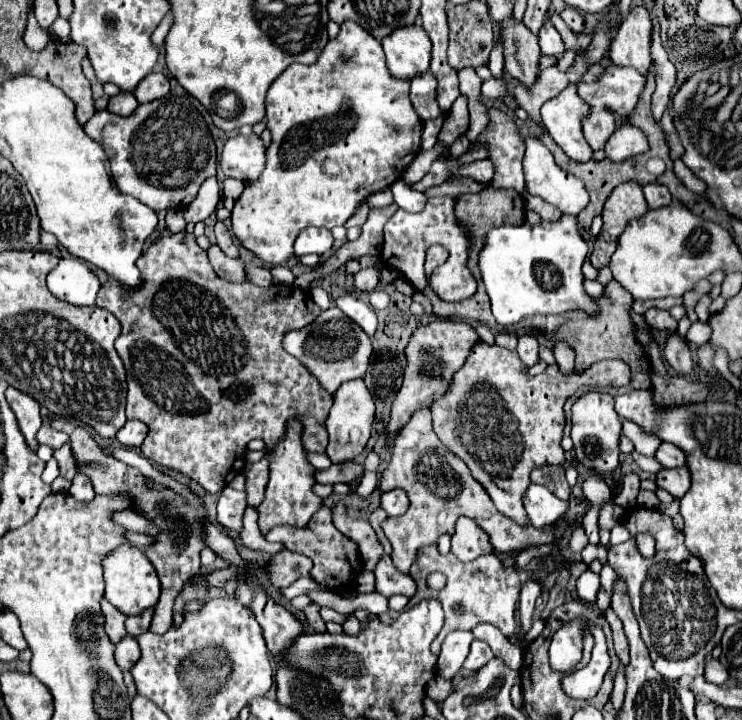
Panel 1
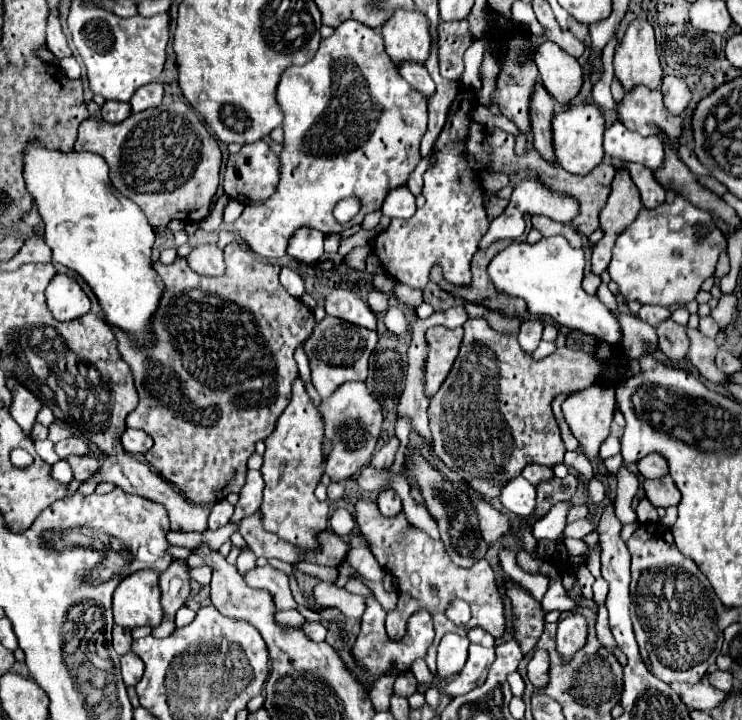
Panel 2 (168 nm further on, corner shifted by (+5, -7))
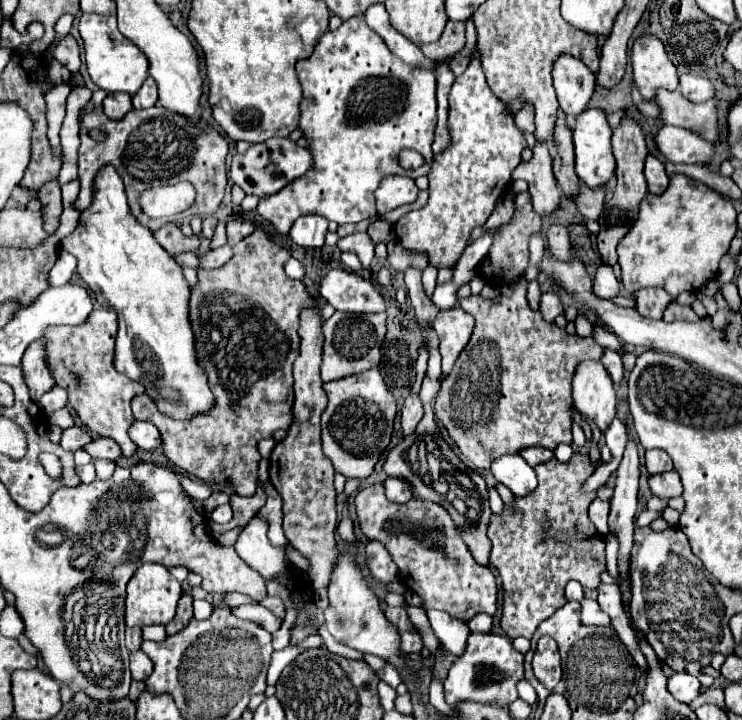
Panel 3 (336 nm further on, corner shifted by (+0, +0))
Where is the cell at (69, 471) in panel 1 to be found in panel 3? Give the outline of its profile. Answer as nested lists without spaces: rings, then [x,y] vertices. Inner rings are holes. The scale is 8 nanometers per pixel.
[[[95,438],[91,440],[87,446],[85,446],[87,454],[97,460],[97,458],[103,458],[103,460],[111,460],[115,462],[119,456],[121,456],[121,450],[117,450],[117,444],[109,438]]]

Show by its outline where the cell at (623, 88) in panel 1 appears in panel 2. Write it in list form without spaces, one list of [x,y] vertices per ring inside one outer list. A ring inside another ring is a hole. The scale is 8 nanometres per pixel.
[[[644,85],[634,87],[618,105],[616,115],[630,131],[636,131],[644,137],[666,135],[670,141],[676,141],[682,135],[684,115],[668,113],[664,107],[664,97],[658,89],[652,91]]]

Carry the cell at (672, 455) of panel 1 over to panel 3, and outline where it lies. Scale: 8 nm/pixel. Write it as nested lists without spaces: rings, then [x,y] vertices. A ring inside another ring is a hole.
[[[653,448],[653,450],[645,452],[645,468],[649,474],[661,474],[661,472],[673,470],[673,464],[671,464],[671,458],[667,456],[667,452]]]

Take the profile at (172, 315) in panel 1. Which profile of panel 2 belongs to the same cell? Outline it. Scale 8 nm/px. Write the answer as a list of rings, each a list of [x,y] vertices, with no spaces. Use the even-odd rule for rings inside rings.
[[[238,241],[225,247],[224,261],[226,272],[220,279],[194,273],[186,259],[176,259],[172,265],[154,263],[166,291],[152,319],[156,333],[152,347],[138,349],[126,333],[114,329],[120,355],[130,365],[140,395],[140,403],[128,415],[126,425],[142,429],[154,439],[154,447],[146,453],[148,463],[198,505],[214,505],[228,493],[240,493],[244,487],[246,463],[256,443],[274,431],[280,413],[290,401],[290,387],[298,377],[294,349],[304,343],[314,329],[314,313],[280,285],[280,265],[260,261]]]

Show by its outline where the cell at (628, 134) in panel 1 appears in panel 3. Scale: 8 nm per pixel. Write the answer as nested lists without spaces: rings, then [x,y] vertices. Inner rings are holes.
[[[663,126],[653,136],[657,152],[669,162],[683,162],[683,164],[703,164],[711,158],[713,146],[697,134],[677,128],[677,126]]]

